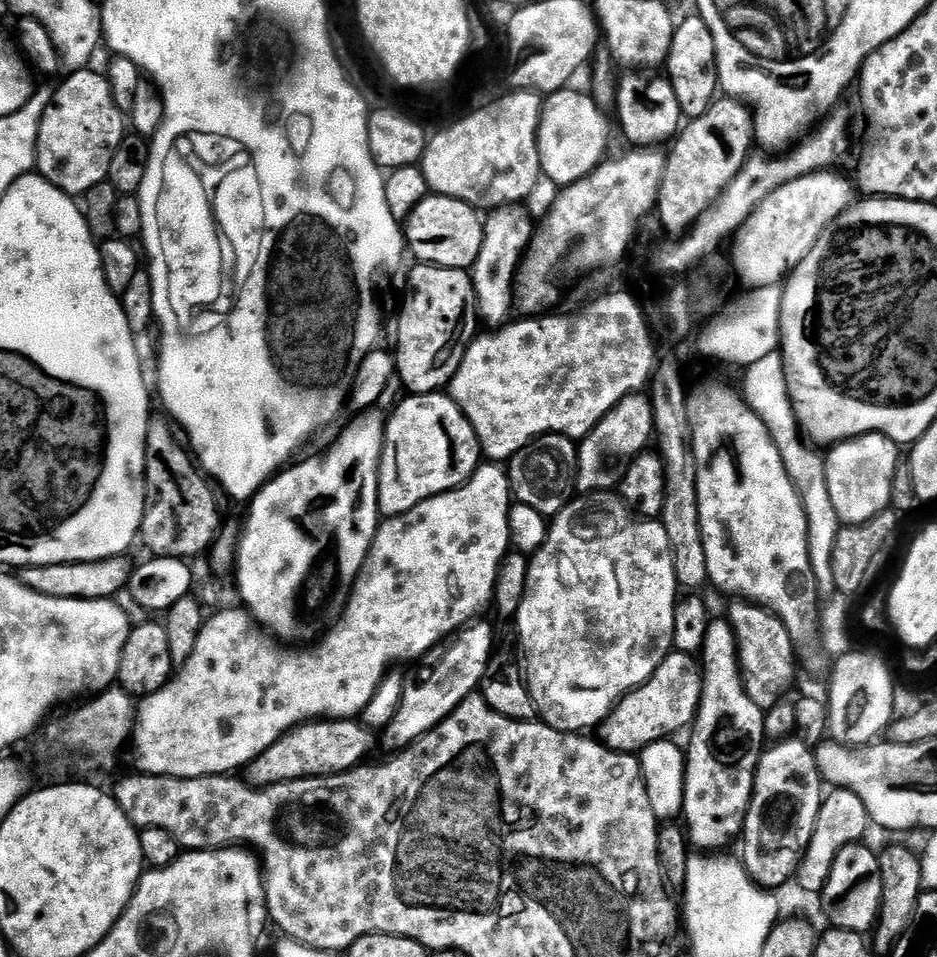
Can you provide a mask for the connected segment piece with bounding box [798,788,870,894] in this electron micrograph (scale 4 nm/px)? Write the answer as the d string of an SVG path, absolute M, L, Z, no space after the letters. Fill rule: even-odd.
M838 788L829 791L823 797L818 822L814 826L814 834L810 838L810 846L804 851L800 859L800 871L798 881L804 892L823 893L824 883L830 878L830 870L838 858L842 849L848 848L851 844L861 843L870 829L868 811L862 806L862 798L859 792L853 792L850 788Z

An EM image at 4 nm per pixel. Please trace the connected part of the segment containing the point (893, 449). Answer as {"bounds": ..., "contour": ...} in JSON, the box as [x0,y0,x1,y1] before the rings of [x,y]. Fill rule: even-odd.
{"bounds":[824,432,901,525],"contour":[[[871,432],[855,436],[852,440],[841,440],[827,453],[824,461],[826,486],[830,490],[830,502],[838,510],[841,525],[865,524],[879,512],[885,512],[892,502],[892,479],[901,467],[901,449],[883,432]]]}

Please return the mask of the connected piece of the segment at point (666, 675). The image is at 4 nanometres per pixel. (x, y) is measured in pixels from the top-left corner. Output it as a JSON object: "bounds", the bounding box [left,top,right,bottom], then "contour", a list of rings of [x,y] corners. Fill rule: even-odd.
{"bounds":[602,651,698,754],"contour":[[[673,651],[635,692],[629,692],[602,725],[602,740],[615,752],[639,754],[646,746],[675,737],[693,723],[698,711],[698,664],[687,652]]]}

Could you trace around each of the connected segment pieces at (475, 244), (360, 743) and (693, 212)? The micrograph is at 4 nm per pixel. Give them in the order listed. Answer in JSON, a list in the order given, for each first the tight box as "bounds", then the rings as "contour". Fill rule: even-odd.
[{"bounds":[402,194,484,269],"contour":[[[429,194],[424,200],[418,202],[407,213],[408,224],[403,225],[402,231],[407,247],[417,257],[415,258],[421,264],[436,264],[440,268],[462,268],[471,269],[475,260],[482,250],[484,238],[484,223],[481,213],[472,208],[464,201],[455,200],[452,197],[444,197],[435,194]]]},{"bounds":[246,718,373,788],"contour":[[[321,718],[292,728],[270,750],[253,760],[246,769],[247,783],[253,788],[265,788],[311,776],[336,776],[348,772],[369,759],[373,733],[356,718]]]},{"bounds":[657,98,754,228],"contour":[[[718,98],[696,120],[675,137],[672,153],[667,153],[668,169],[660,187],[657,209],[671,212],[673,220],[686,228],[709,209],[743,170],[754,144],[754,112],[743,100]]]}]

